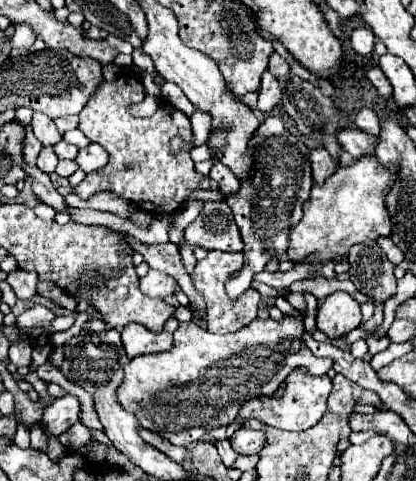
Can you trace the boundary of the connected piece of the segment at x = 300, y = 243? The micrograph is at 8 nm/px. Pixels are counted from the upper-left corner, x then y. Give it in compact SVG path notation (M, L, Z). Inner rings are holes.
M362 156L348 166L340 166L324 184L314 184L310 200L304 204L304 216L290 234L288 260L302 262L312 252L318 252L320 258L314 264L320 264L336 254L348 254L356 242L388 236L392 222L384 202L396 178L398 174L390 172L376 156Z

